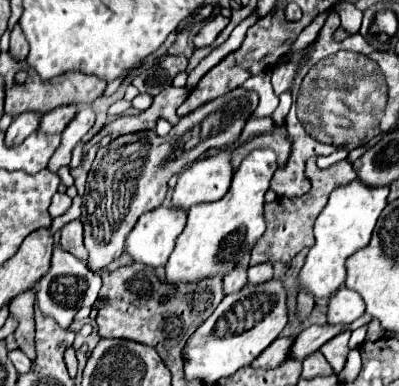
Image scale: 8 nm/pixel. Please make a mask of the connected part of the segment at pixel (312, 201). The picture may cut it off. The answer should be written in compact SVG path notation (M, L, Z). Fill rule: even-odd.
M315 158L307 160L307 170L309 176L313 176L313 188L311 192L307 192L301 198L277 198L271 204L265 204L265 222L267 222L267 230L263 234L261 240L257 240L255 248L261 248L261 262L291 262L291 258L301 252L303 248L309 248L315 244L315 236L313 236L313 224L317 220L317 216L321 214L321 210L327 204L329 194L337 188L337 186L345 186L349 182L355 180L355 172L351 168L351 164L347 160L337 162L325 170L317 168Z

